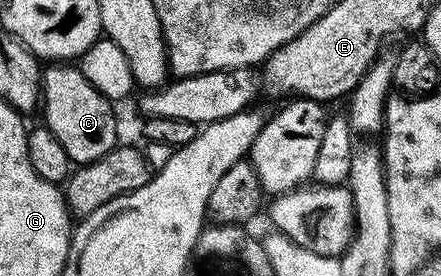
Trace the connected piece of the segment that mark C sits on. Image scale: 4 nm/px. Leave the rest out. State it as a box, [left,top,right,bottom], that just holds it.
[41,62,119,164]

